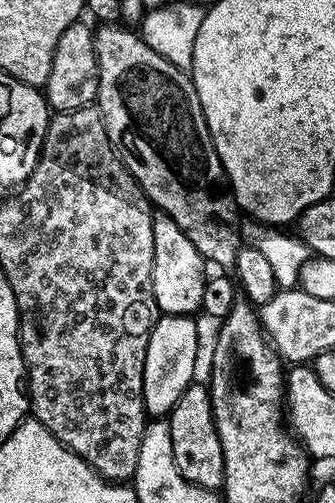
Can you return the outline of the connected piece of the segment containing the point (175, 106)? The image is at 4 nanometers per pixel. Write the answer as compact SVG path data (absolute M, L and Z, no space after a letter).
M102 24L94 30L93 36L97 68L99 69L100 77L99 85L97 86L97 103L101 114L105 117L105 132L109 135L111 145L117 151L121 162L125 164L125 167L137 179L137 184L145 190L145 196L147 196L149 202L153 204L154 208L160 209L164 214L169 215L171 221L175 221L175 225L179 225L179 229L183 229L183 233L187 233L191 245L195 245L195 249L199 249L201 258L210 264L218 263L221 266L218 268L221 269L232 268L237 261L237 252L243 246L238 231L239 208L232 194L227 190L226 184L223 182L225 179L225 167L222 165L219 153L213 144L213 139L209 135L207 121L203 117L203 109L199 105L199 95L194 87L192 76L184 68L173 65L166 58L159 56L159 53L155 53L150 46L147 46L142 41L141 37L134 30L127 27L122 27L122 30L120 27L122 26L118 24Z

